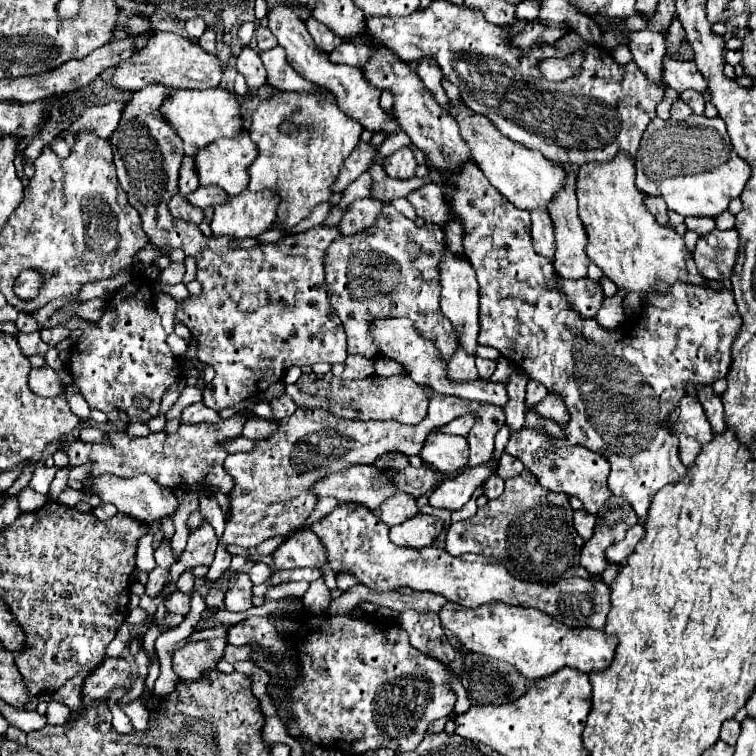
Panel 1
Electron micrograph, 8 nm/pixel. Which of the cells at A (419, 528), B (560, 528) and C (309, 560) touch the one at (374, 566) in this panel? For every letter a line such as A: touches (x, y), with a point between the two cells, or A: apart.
A: touches (404, 546)
B: touches (510, 572)
C: touches (320, 542)

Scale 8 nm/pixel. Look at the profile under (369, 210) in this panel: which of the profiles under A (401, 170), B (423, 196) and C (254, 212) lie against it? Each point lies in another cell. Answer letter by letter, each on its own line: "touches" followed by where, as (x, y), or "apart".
A: apart
B: apart
C: apart

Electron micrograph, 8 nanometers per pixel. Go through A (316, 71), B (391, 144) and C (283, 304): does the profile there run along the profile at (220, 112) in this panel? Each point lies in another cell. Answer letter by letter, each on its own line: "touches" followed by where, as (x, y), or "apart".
A: apart
B: apart
C: touches (170, 122)

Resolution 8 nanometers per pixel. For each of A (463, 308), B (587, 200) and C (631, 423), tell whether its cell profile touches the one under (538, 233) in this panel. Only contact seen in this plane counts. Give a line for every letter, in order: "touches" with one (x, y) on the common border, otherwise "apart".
A: apart
B: apart
C: touches (532, 243)

